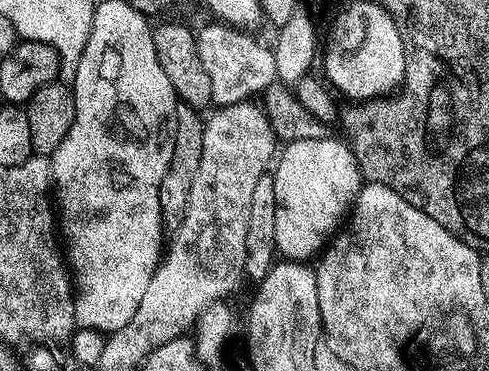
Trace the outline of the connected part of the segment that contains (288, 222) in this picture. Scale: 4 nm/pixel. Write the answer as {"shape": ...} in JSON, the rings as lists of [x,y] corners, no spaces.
{"shape":[[[337,137],[286,143],[283,148],[272,171],[278,202],[278,255],[290,261],[310,261],[335,238],[336,232],[343,226],[348,212],[353,208],[354,198],[362,190],[364,180],[354,152]]]}

